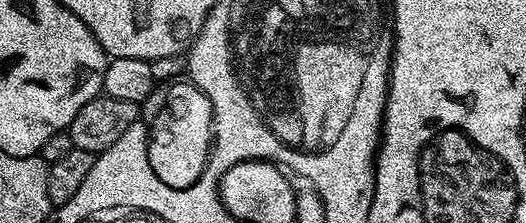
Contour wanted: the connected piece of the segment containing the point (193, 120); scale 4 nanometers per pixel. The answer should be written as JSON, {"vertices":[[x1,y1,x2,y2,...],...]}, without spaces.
{"vertices":[[191,81,174,82,168,86,169,94,161,105,161,110,153,117,153,122,148,122,149,131,149,158,151,167,163,183,167,183,173,189,186,189,193,185,205,172,205,165,209,161,211,148,211,106,204,91,195,91]]}

